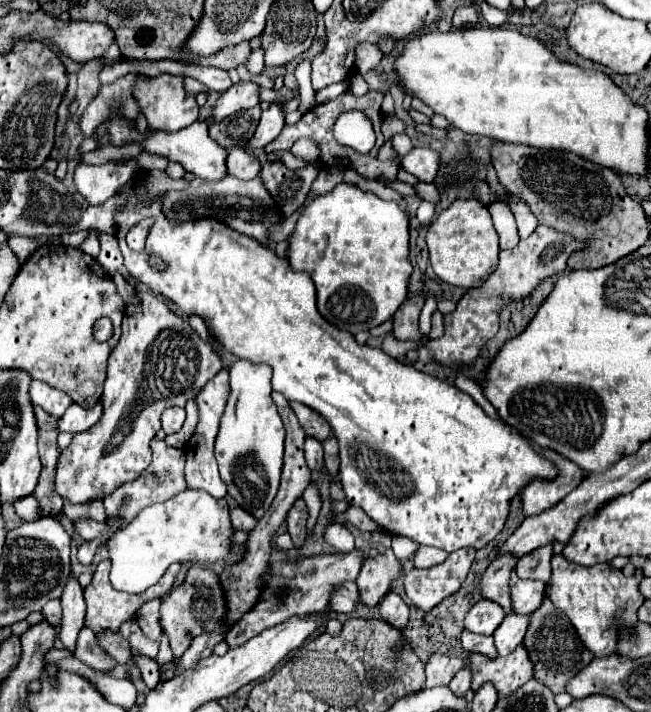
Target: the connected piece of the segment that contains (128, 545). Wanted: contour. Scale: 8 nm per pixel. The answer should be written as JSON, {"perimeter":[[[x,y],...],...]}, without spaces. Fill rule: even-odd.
{"perimeter":[[[202,491],[178,493],[176,497],[146,507],[126,529],[120,529],[106,545],[110,549],[112,587],[126,593],[142,593],[152,587],[172,563],[210,565],[226,561],[232,553],[234,527],[226,499],[214,499]]]}

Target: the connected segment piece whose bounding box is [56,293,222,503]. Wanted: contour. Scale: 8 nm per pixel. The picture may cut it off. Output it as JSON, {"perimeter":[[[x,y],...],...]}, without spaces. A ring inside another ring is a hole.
{"perimeter":[[[140,293],[140,303],[130,315],[130,307],[122,319],[122,337],[108,359],[108,377],[104,383],[104,413],[102,419],[84,433],[78,433],[72,443],[62,451],[56,469],[56,493],[70,503],[88,503],[104,499],[122,481],[132,481],[138,477],[152,459],[150,441],[160,429],[160,415],[168,407],[184,407],[188,399],[196,397],[198,391],[222,369],[222,361],[210,343],[202,343],[192,327],[170,311],[166,299]]]}

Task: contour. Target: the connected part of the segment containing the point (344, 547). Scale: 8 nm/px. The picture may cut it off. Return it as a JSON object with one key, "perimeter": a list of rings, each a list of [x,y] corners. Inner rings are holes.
{"perimeter":[[[342,523],[328,525],[328,527],[324,529],[324,539],[326,539],[332,547],[336,547],[338,551],[342,551],[342,553],[354,549],[354,537],[352,537],[352,533],[348,531],[348,527],[342,525]]]}

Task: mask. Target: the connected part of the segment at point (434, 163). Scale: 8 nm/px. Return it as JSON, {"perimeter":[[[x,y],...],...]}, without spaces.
{"perimeter":[[[416,147],[402,157],[402,169],[412,173],[418,181],[434,181],[440,169],[440,153],[430,147]]]}

